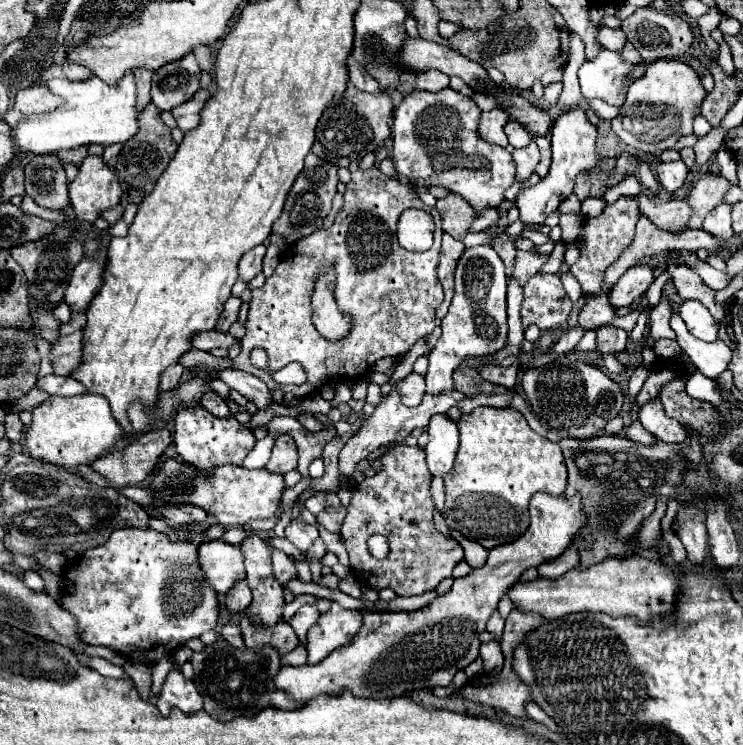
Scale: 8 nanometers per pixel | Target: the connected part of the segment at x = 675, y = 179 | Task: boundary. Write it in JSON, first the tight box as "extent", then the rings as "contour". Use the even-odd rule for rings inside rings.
{"extent":[656,160,688,192],"contour":[[[682,160],[678,162],[660,162],[656,168],[656,176],[658,182],[662,184],[662,188],[666,192],[676,192],[678,188],[684,186],[686,176],[688,176],[688,168]]]}

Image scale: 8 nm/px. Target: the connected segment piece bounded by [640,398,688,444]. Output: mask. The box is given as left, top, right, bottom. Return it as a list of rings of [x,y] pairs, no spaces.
[[[654,398],[642,406],[640,424],[662,442],[682,444],[688,438],[688,432],[682,428],[682,424],[664,414],[662,402],[658,398]]]

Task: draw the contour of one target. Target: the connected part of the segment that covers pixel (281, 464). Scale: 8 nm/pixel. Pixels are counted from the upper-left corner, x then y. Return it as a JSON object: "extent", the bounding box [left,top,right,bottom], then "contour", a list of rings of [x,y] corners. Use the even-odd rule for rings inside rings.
{"extent":[266,434,298,474],"contour":[[[282,434],[276,438],[274,450],[272,450],[272,458],[266,466],[266,470],[274,472],[274,474],[286,474],[290,470],[294,470],[298,464],[298,450],[294,444],[294,438],[288,434]]]}

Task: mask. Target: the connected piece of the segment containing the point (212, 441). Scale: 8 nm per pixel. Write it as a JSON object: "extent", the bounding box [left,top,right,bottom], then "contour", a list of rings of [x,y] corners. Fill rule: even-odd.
{"extent":[174,404,258,474],"contour":[[[200,404],[178,410],[178,414],[174,418],[174,444],[176,444],[178,456],[182,462],[198,468],[198,472],[202,472],[202,474],[210,474],[216,466],[242,464],[246,454],[256,446],[256,442],[258,440],[252,434],[252,430],[246,428],[244,424],[240,424],[234,418],[234,414],[226,416],[226,418],[218,418],[218,416],[210,414],[206,408],[202,408]]]}

